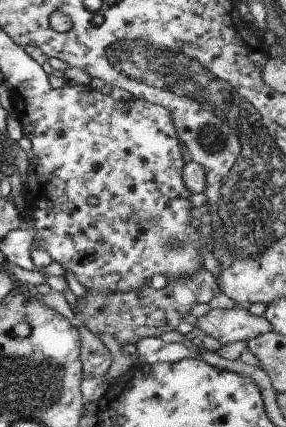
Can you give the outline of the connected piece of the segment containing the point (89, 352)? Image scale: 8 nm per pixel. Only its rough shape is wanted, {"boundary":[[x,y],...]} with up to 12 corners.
{"boundary":[[83,324],[79,361],[83,378],[103,376],[109,350]]}

